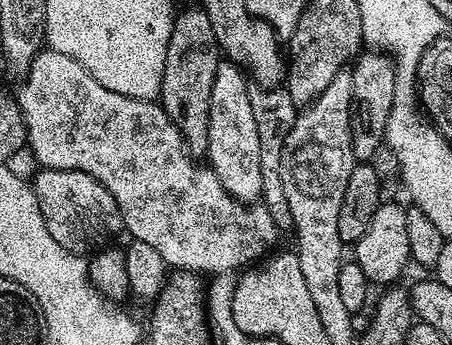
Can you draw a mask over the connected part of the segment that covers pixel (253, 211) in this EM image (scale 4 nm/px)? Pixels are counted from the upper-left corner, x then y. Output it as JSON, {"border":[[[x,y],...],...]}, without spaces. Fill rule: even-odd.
{"border":[[[50,47],[44,48],[35,56],[30,69],[27,70],[22,81],[23,86],[17,89],[17,100],[21,115],[25,119],[29,153],[31,149],[32,155],[40,161],[38,164],[44,169],[76,169],[77,171],[85,171],[89,175],[93,175],[93,179],[101,182],[113,195],[113,199],[117,199],[117,207],[121,211],[124,230],[128,234],[131,232],[130,236],[132,238],[149,243],[172,270],[190,269],[198,271],[203,275],[208,275],[207,273],[211,273],[210,275],[218,275],[220,273],[234,274],[236,271],[258,262],[276,248],[275,240],[281,236],[281,230],[279,224],[273,219],[273,215],[269,215],[266,205],[236,201],[234,197],[229,195],[229,191],[225,191],[225,187],[221,187],[221,179],[217,179],[217,175],[211,168],[203,167],[203,169],[198,169],[195,166],[198,164],[193,160],[191,154],[187,152],[187,147],[183,143],[183,137],[179,134],[179,128],[171,122],[162,104],[145,98],[126,97],[103,87],[85,67],[81,67],[81,63],[75,59],[69,59],[69,55],[61,55],[57,50],[53,50]]]}

